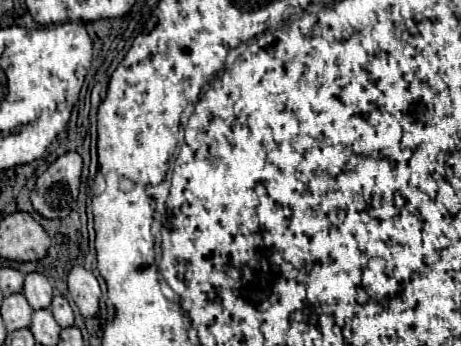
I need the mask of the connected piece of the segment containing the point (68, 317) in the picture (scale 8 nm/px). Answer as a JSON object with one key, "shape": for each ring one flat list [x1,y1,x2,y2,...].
{"shape":[[58,291,54,293,50,311,52,311,52,315,54,315,54,319,58,321,60,327,70,327,70,325,74,325,74,311,72,311,70,303,66,301,66,297,62,297]]}

